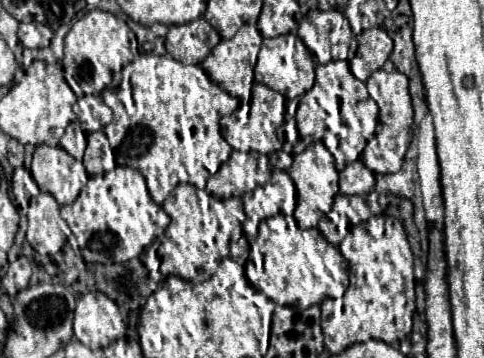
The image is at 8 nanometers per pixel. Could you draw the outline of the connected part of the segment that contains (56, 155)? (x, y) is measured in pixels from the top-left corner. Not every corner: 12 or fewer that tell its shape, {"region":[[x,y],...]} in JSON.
{"region":[[39,145],[31,175],[59,205],[75,201],[69,167],[75,159],[61,147]]}

